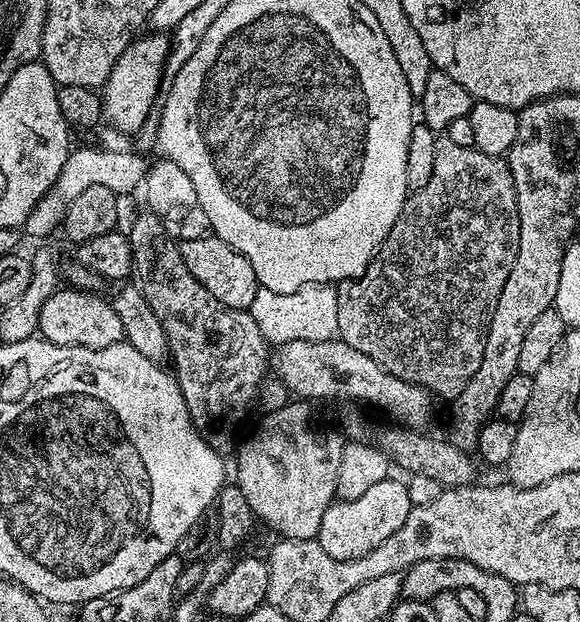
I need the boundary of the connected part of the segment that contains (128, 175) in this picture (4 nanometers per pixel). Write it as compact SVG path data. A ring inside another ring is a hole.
M76 150L68 155L66 164L62 164L62 172L58 172L58 180L34 204L30 216L26 216L22 230L33 240L43 240L53 235L64 221L66 204L78 196L78 192L86 192L86 188L94 188L94 184L102 184L110 188L110 192L117 195L131 194L148 177L149 159L144 159L140 154L115 154L112 150ZM136 186L136 188L135 188ZM28 233L28 234L27 234Z

